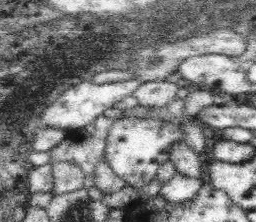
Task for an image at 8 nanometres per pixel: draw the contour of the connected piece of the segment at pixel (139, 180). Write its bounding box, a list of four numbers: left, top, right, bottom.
[104,117,183,191]

